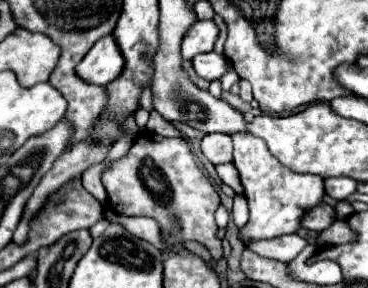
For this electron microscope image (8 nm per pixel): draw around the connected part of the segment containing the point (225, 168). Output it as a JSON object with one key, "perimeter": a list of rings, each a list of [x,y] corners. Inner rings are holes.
{"perimeter":[[[219,164],[217,166],[217,174],[219,174],[219,178],[227,184],[227,186],[231,186],[239,196],[243,196],[243,186],[241,186],[241,180],[239,180],[239,174],[237,174],[237,168],[235,168],[235,164]]]}

